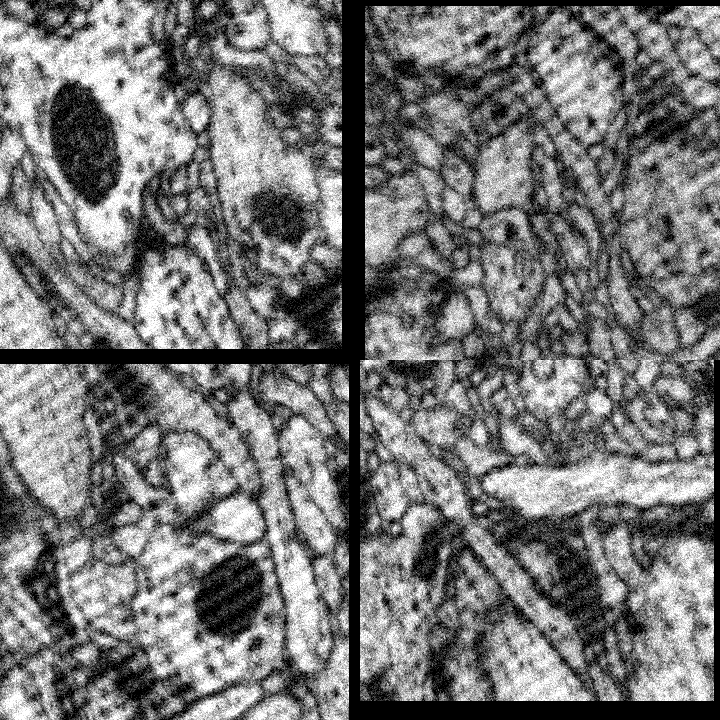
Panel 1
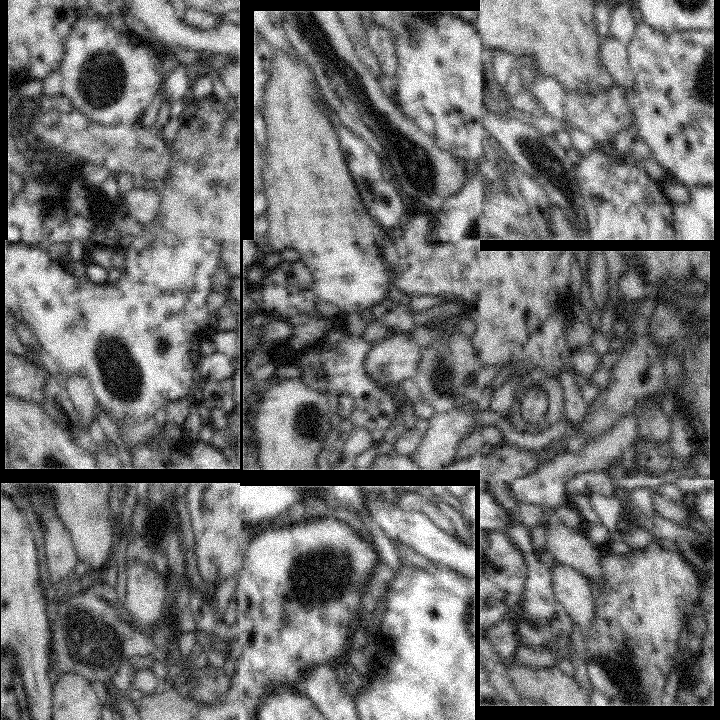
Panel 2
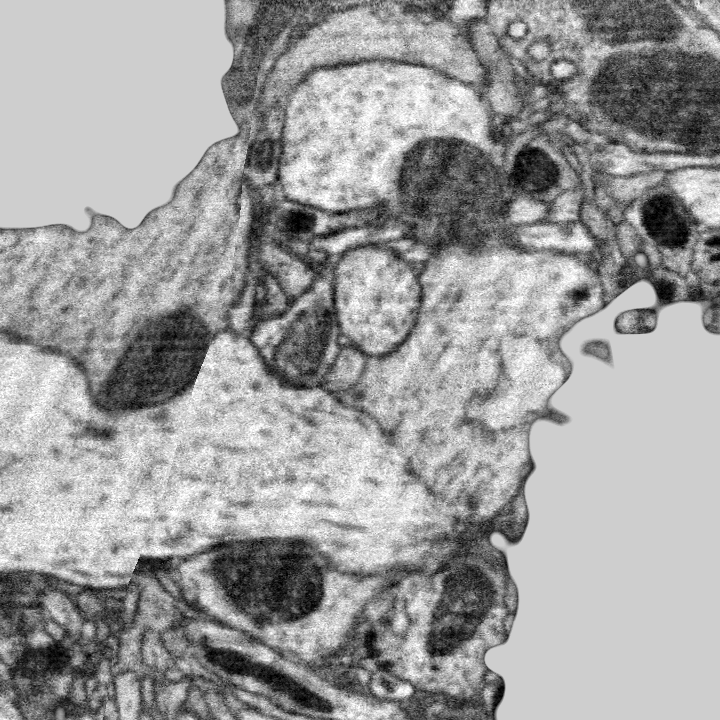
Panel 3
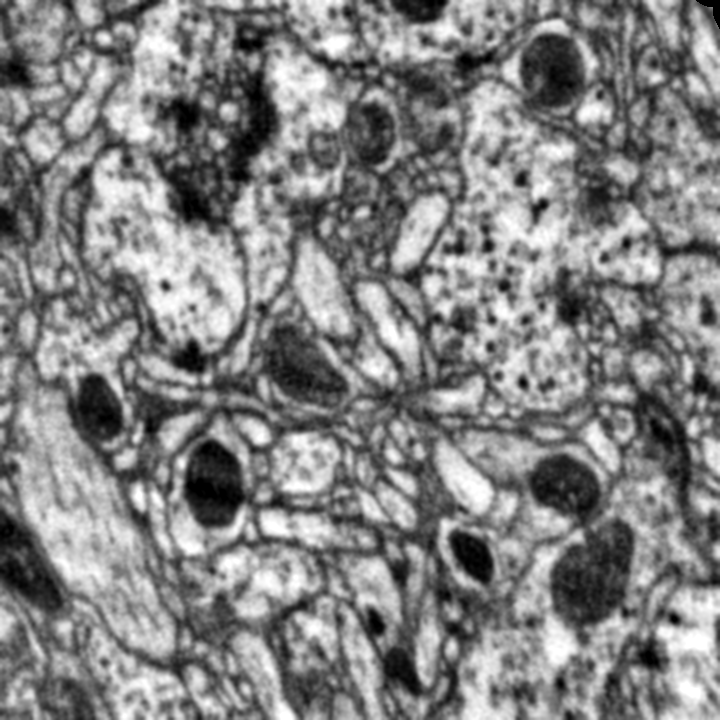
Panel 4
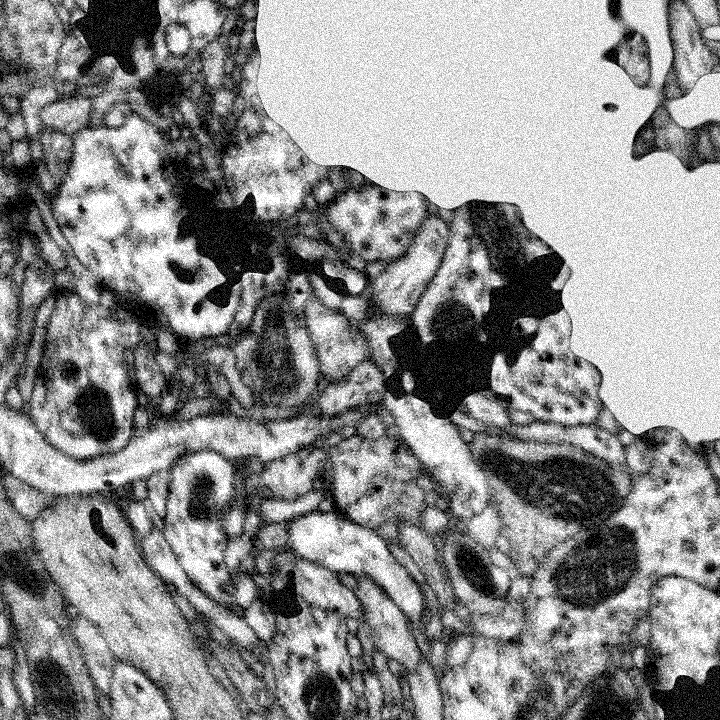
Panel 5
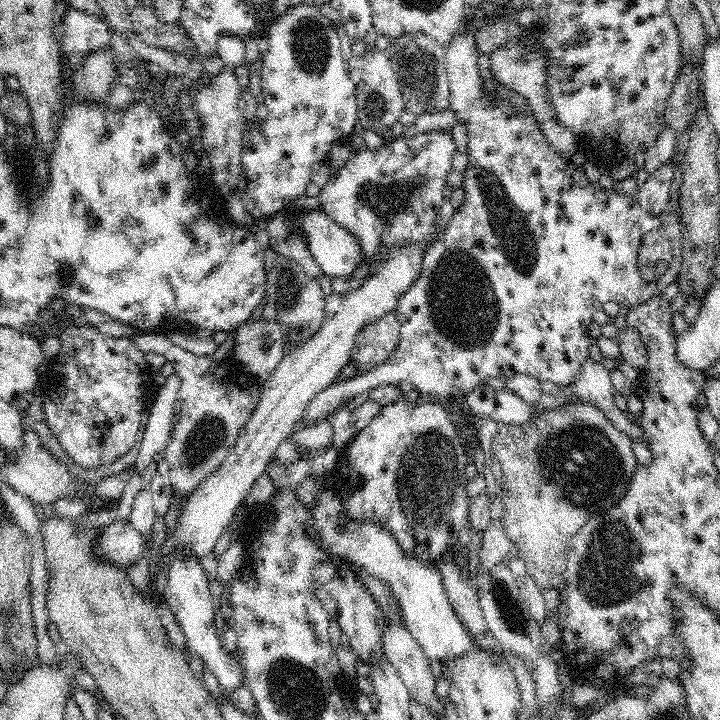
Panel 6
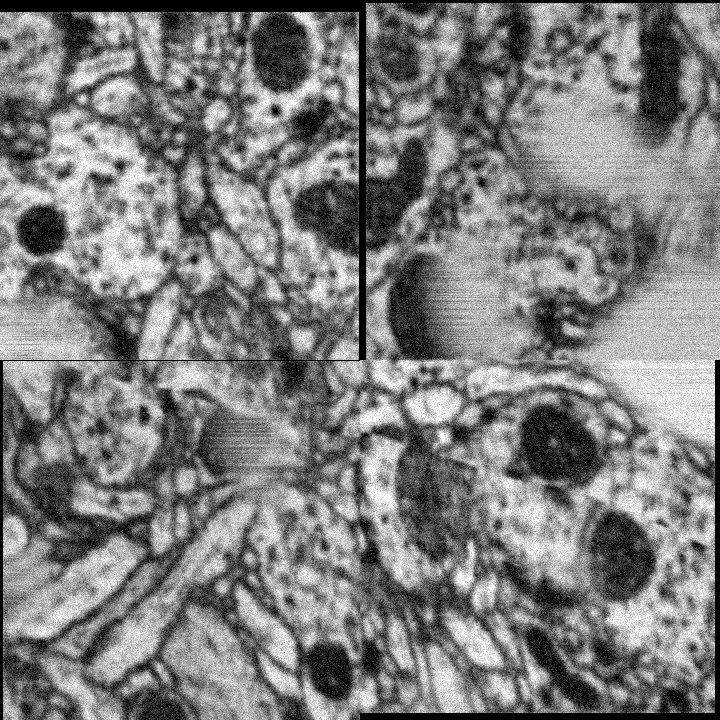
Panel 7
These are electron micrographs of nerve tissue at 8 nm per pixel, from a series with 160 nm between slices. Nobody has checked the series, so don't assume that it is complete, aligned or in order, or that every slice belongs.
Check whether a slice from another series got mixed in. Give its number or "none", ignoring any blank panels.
3

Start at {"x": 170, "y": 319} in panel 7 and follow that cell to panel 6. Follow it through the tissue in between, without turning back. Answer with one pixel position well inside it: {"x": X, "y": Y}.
{"x": 158, "y": 434}

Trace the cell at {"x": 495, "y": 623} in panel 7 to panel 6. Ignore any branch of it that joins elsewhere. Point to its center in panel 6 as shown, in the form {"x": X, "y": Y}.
{"x": 466, "y": 603}

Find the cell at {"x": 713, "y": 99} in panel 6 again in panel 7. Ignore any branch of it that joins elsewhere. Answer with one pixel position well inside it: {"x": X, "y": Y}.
{"x": 704, "y": 136}

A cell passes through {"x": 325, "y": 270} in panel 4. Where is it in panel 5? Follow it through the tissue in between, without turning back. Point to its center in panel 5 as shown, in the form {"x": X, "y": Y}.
{"x": 342, "y": 350}

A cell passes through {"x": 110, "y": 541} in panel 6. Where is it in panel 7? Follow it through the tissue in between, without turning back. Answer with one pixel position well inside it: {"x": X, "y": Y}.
{"x": 89, "y": 581}

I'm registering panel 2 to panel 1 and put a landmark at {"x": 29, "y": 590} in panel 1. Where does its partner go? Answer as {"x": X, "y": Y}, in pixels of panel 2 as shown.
{"x": 516, "y": 106}

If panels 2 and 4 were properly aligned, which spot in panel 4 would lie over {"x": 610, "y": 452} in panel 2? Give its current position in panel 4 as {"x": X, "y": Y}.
{"x": 626, "y": 419}

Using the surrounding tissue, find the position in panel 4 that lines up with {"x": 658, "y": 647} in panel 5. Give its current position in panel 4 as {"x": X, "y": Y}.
{"x": 664, "y": 665}

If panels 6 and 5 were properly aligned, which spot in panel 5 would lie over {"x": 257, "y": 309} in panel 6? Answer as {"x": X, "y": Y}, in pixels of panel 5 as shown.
{"x": 237, "y": 318}

